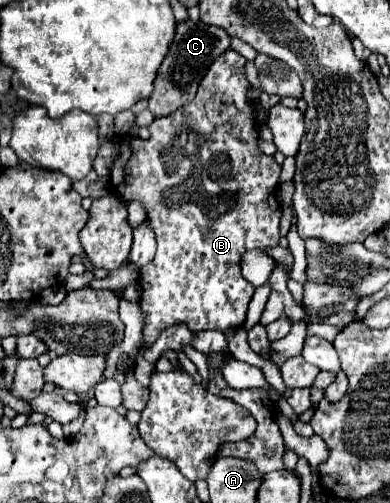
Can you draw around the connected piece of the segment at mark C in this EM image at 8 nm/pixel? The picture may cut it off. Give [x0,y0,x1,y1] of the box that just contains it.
[150,19,230,117]

